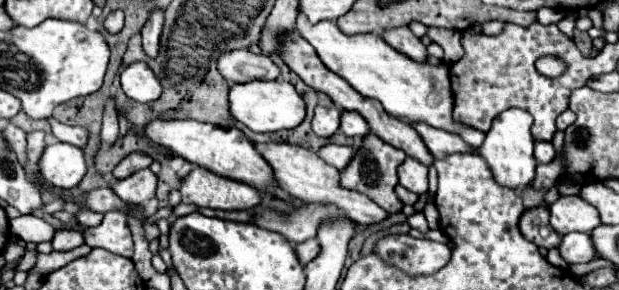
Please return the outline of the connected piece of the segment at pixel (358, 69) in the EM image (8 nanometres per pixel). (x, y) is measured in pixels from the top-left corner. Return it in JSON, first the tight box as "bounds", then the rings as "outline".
{"bounds":[296,16,484,148],"outline":[[[298,16],[296,22],[298,32],[302,38],[306,38],[324,66],[344,78],[356,92],[360,92],[366,98],[378,100],[384,110],[408,124],[414,122],[426,122],[434,128],[442,128],[446,132],[462,136],[464,142],[468,142],[472,148],[478,148],[484,142],[484,132],[478,132],[476,128],[466,128],[466,124],[458,124],[452,118],[452,88],[450,88],[450,78],[448,78],[448,64],[416,64],[416,60],[410,60],[408,56],[402,56],[402,52],[394,52],[390,44],[384,42],[382,36],[378,34],[354,34],[346,36],[340,32],[340,28],[326,20],[318,24],[310,24],[306,16]]]}

